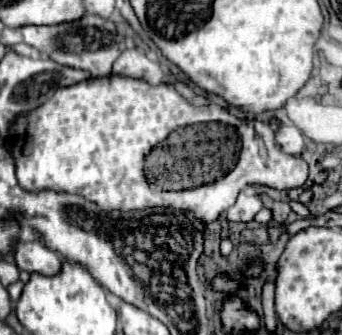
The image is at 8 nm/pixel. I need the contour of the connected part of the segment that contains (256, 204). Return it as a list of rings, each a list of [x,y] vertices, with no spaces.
[[[240,193],[238,195],[238,201],[226,211],[226,219],[228,221],[252,221],[254,215],[262,209],[262,201],[258,195],[246,195],[246,193]]]

